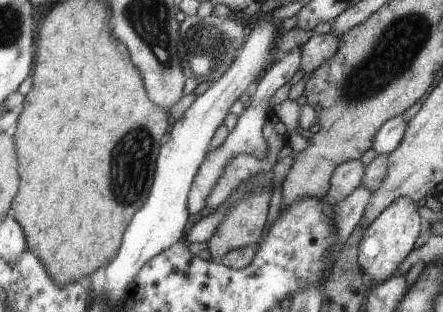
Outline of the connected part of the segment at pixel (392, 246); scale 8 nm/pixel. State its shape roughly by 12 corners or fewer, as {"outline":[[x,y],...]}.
{"outline":[[401,197],[367,225],[357,262],[367,281],[388,280],[412,251],[420,219]]}

